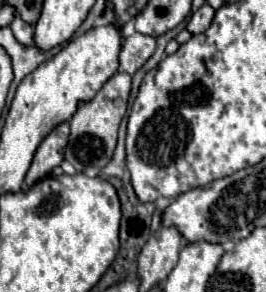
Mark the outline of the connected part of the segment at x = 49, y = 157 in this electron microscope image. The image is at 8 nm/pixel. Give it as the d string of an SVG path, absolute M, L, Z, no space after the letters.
M63 122L39 144L33 164L25 176L25 186L31 186L31 184L39 182L41 178L49 176L51 170L63 162L67 136L69 136L69 124Z

